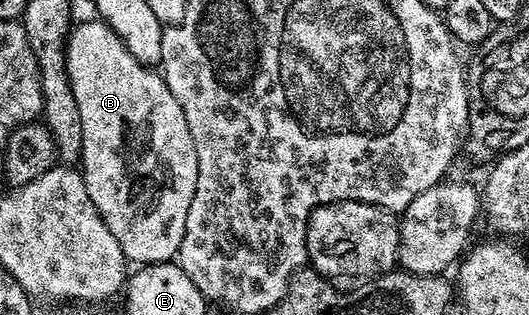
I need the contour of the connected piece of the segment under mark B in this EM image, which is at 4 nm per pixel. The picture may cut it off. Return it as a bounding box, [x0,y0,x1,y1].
[66,21,198,265]

